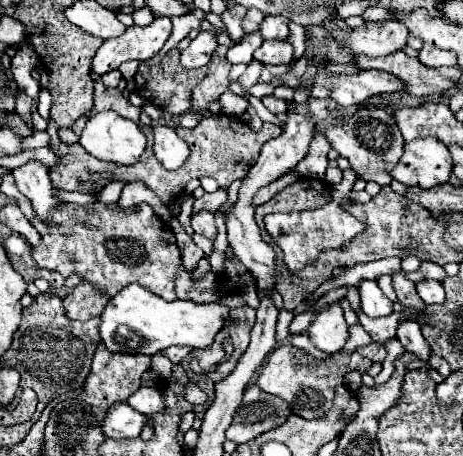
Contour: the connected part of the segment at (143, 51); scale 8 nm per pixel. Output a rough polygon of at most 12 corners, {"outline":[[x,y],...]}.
{"outline":[[169,17],[127,27],[103,41],[91,69],[105,75],[125,61],[145,61],[171,35]]}

